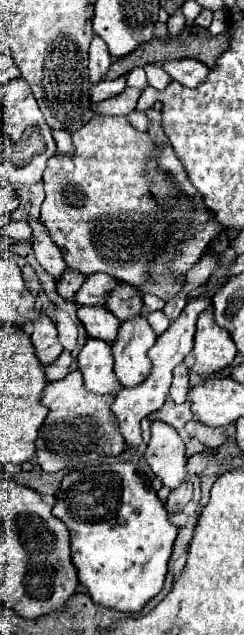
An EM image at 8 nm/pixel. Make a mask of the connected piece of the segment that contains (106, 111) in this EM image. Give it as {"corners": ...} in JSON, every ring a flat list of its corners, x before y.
{"corners":[[127,87,123,93,95,105,95,113,99,113,99,115,129,115,137,105,139,95,141,95,139,89]]}

